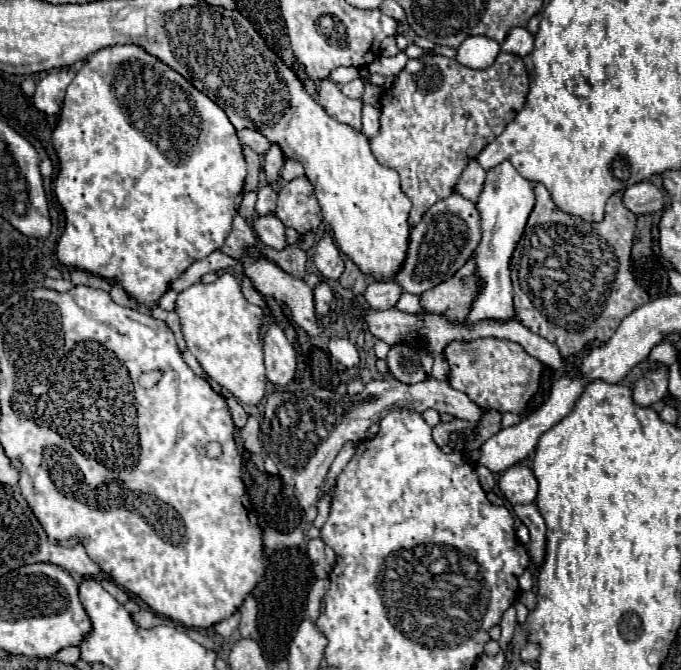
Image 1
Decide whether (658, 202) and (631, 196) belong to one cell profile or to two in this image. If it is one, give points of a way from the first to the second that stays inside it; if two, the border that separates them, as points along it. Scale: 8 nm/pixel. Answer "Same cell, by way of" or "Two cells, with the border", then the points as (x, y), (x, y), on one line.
Same cell, by way of (648, 195)

